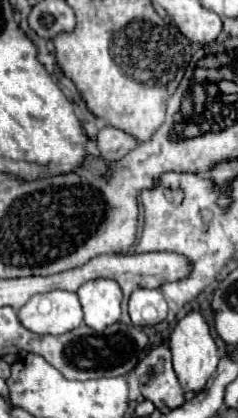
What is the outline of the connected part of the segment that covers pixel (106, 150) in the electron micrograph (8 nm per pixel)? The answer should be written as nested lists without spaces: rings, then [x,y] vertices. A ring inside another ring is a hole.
[[[105,126],[97,132],[95,146],[99,148],[99,158],[113,162],[113,160],[121,160],[127,152],[131,152],[131,148],[135,148],[137,142],[131,140],[131,136],[127,136],[125,132]]]

